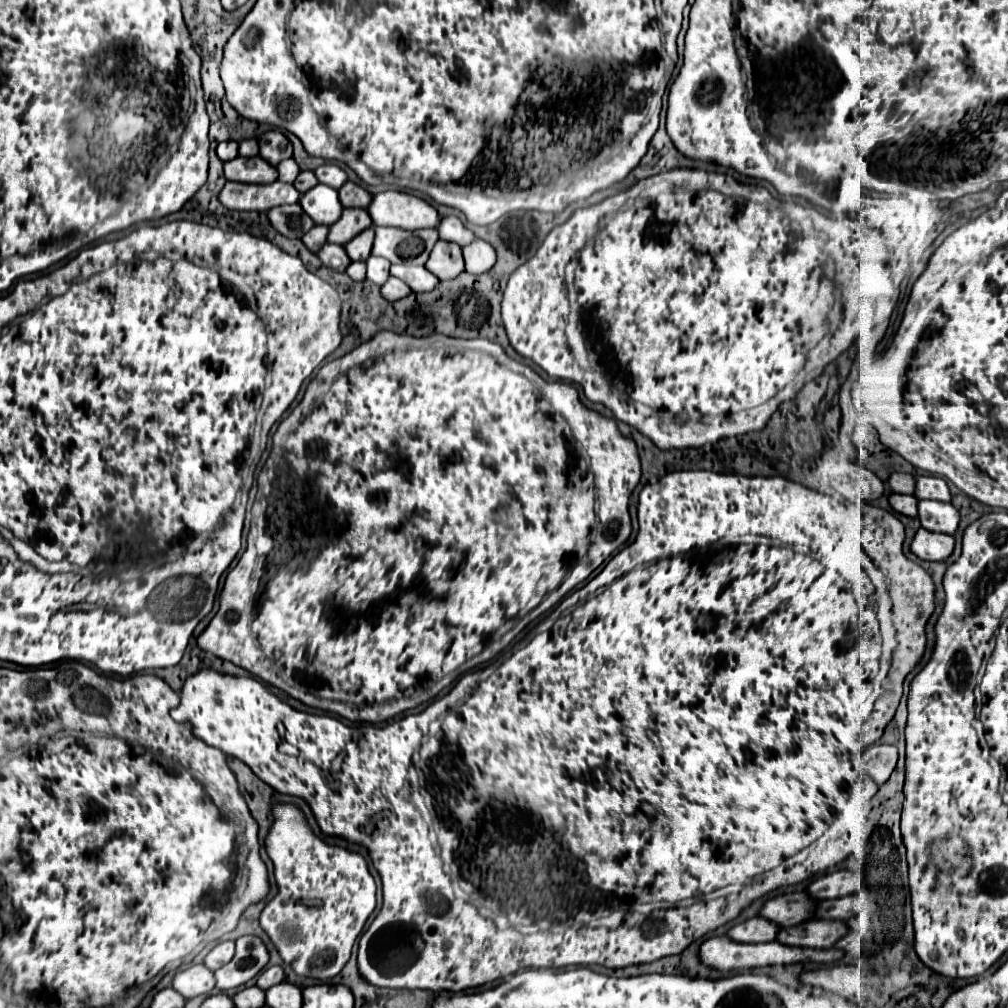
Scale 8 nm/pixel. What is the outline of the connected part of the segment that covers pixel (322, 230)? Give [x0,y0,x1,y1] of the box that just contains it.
[302,225,328,253]

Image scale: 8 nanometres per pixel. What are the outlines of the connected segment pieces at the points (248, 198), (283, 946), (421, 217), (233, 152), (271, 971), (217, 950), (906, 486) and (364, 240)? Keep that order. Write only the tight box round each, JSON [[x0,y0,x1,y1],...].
[[218,181,300,211],[260,803,376,981],[368,191,438,229],[216,141,238,161],[256,967,284,989],[204,941,234,971],[888,473,914,495],[344,227,374,261]]

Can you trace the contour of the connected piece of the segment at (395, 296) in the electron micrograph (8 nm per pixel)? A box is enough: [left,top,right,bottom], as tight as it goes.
[380,277,410,301]

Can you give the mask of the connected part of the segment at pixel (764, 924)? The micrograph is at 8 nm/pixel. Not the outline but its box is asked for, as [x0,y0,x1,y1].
[728,917,780,943]

